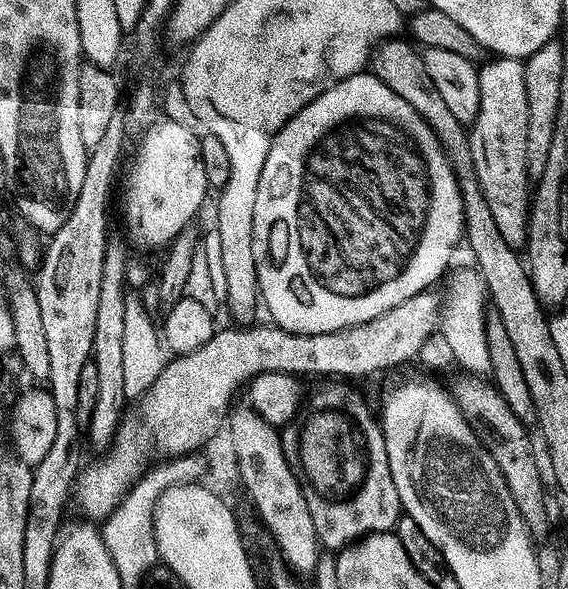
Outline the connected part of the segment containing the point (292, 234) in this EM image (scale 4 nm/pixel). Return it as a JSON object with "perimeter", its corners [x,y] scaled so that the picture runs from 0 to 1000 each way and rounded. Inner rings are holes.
{"perimeter":[[[641,119],[565,161],[556,173],[542,173],[481,234],[463,292],[456,299],[456,328],[449,331],[445,426],[456,506],[465,525],[467,520],[474,525],[481,538],[475,542],[496,560],[514,567],[567,567],[639,550],[646,543],[660,543],[660,537],[674,537],[674,530],[695,523],[695,516],[724,509],[724,503],[750,497],[768,472],[782,474],[787,465],[783,457],[798,438],[798,423],[805,409],[813,409],[817,396],[819,362],[812,319],[801,301],[801,285],[771,234],[717,170],[697,161],[664,127]]]}

